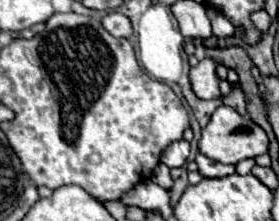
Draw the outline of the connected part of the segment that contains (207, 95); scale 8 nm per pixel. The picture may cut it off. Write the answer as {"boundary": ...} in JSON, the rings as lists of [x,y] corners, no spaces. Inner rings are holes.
{"boundary":[[[202,58],[192,70],[190,70],[190,82],[192,90],[202,100],[212,100],[220,96],[218,90],[218,74],[216,74],[216,62],[212,58]]]}

